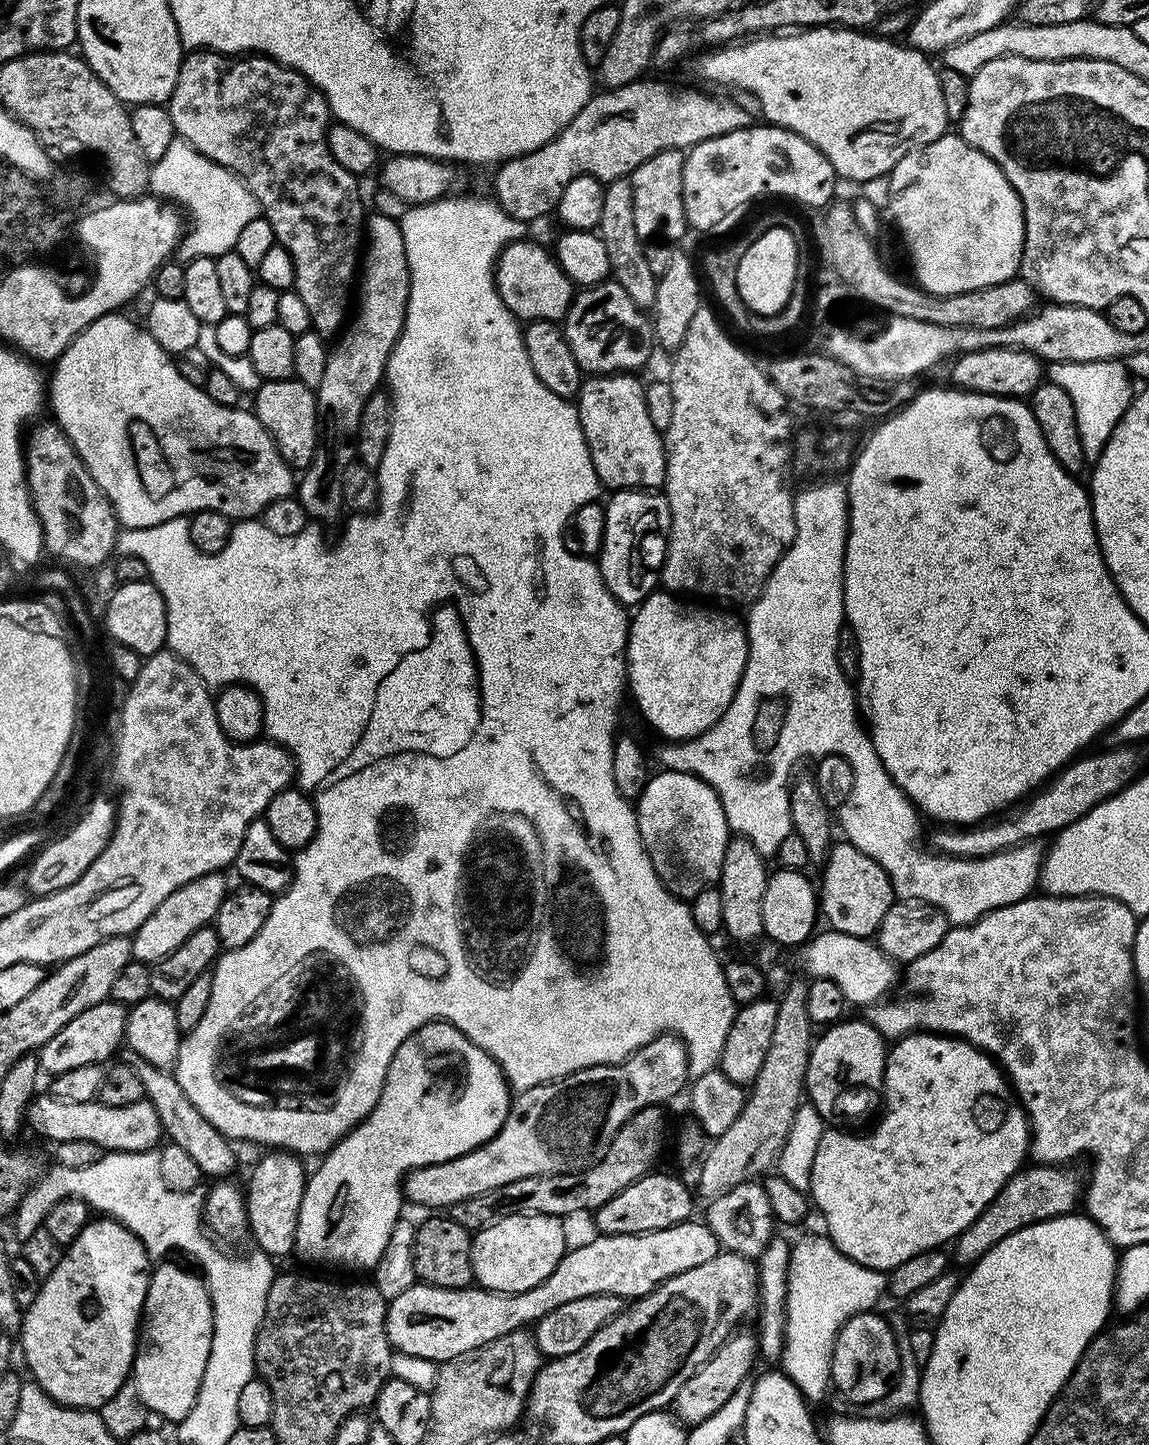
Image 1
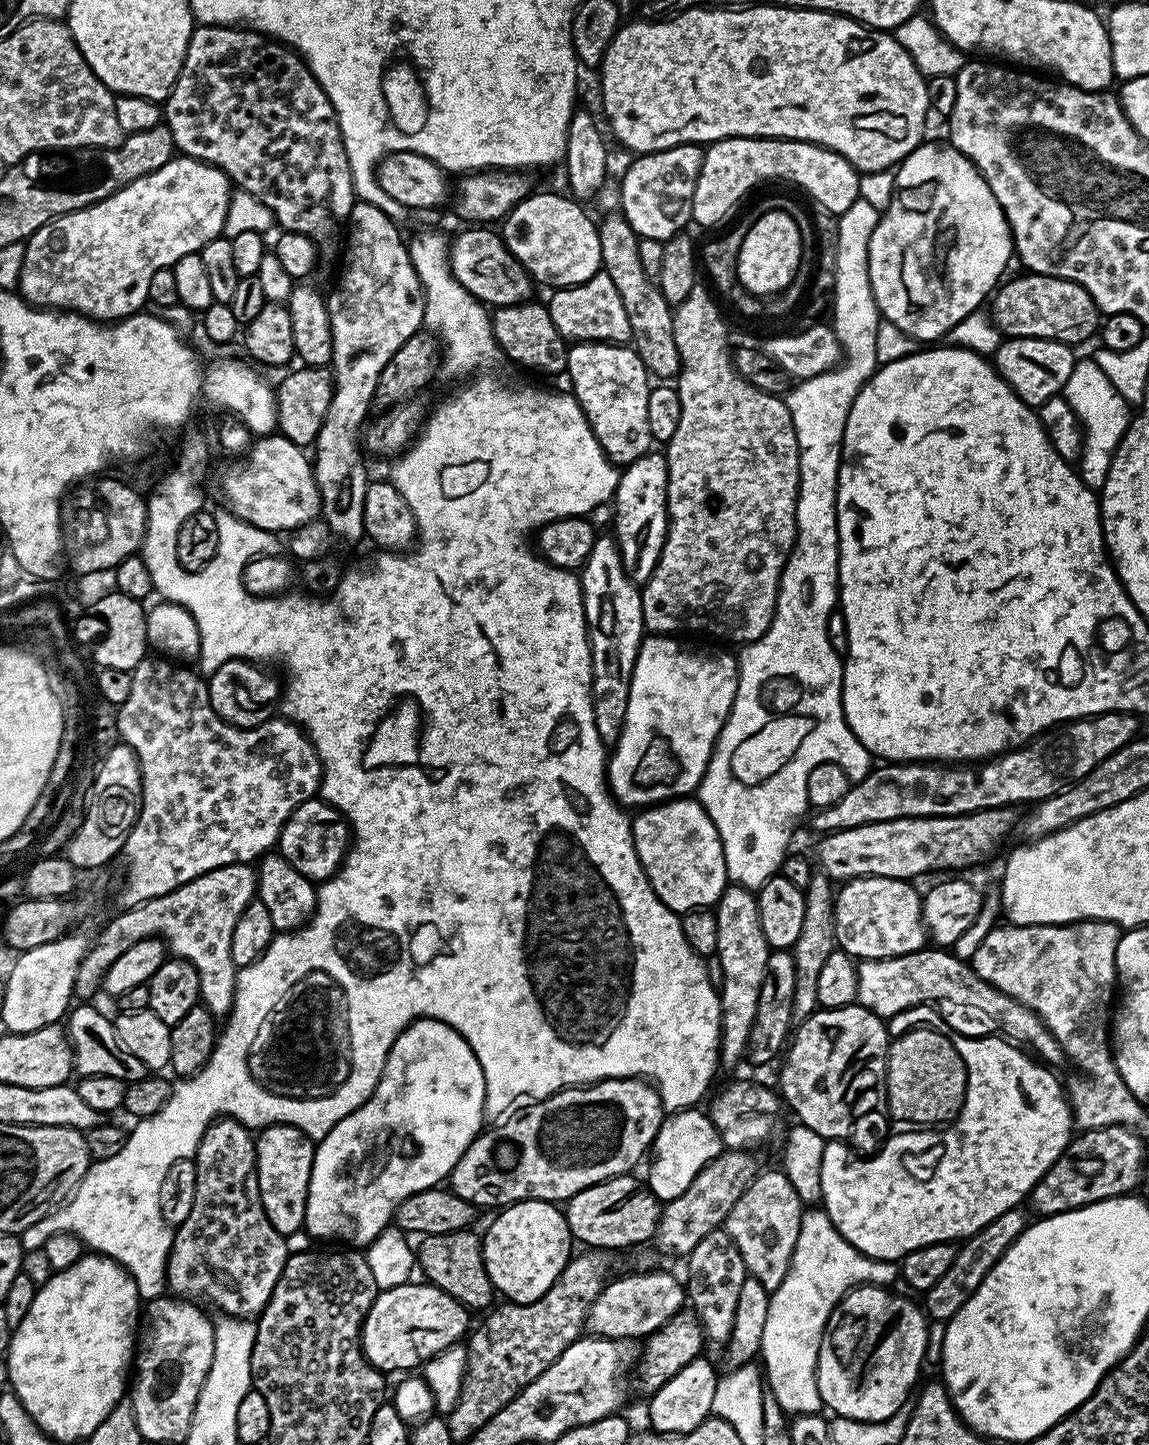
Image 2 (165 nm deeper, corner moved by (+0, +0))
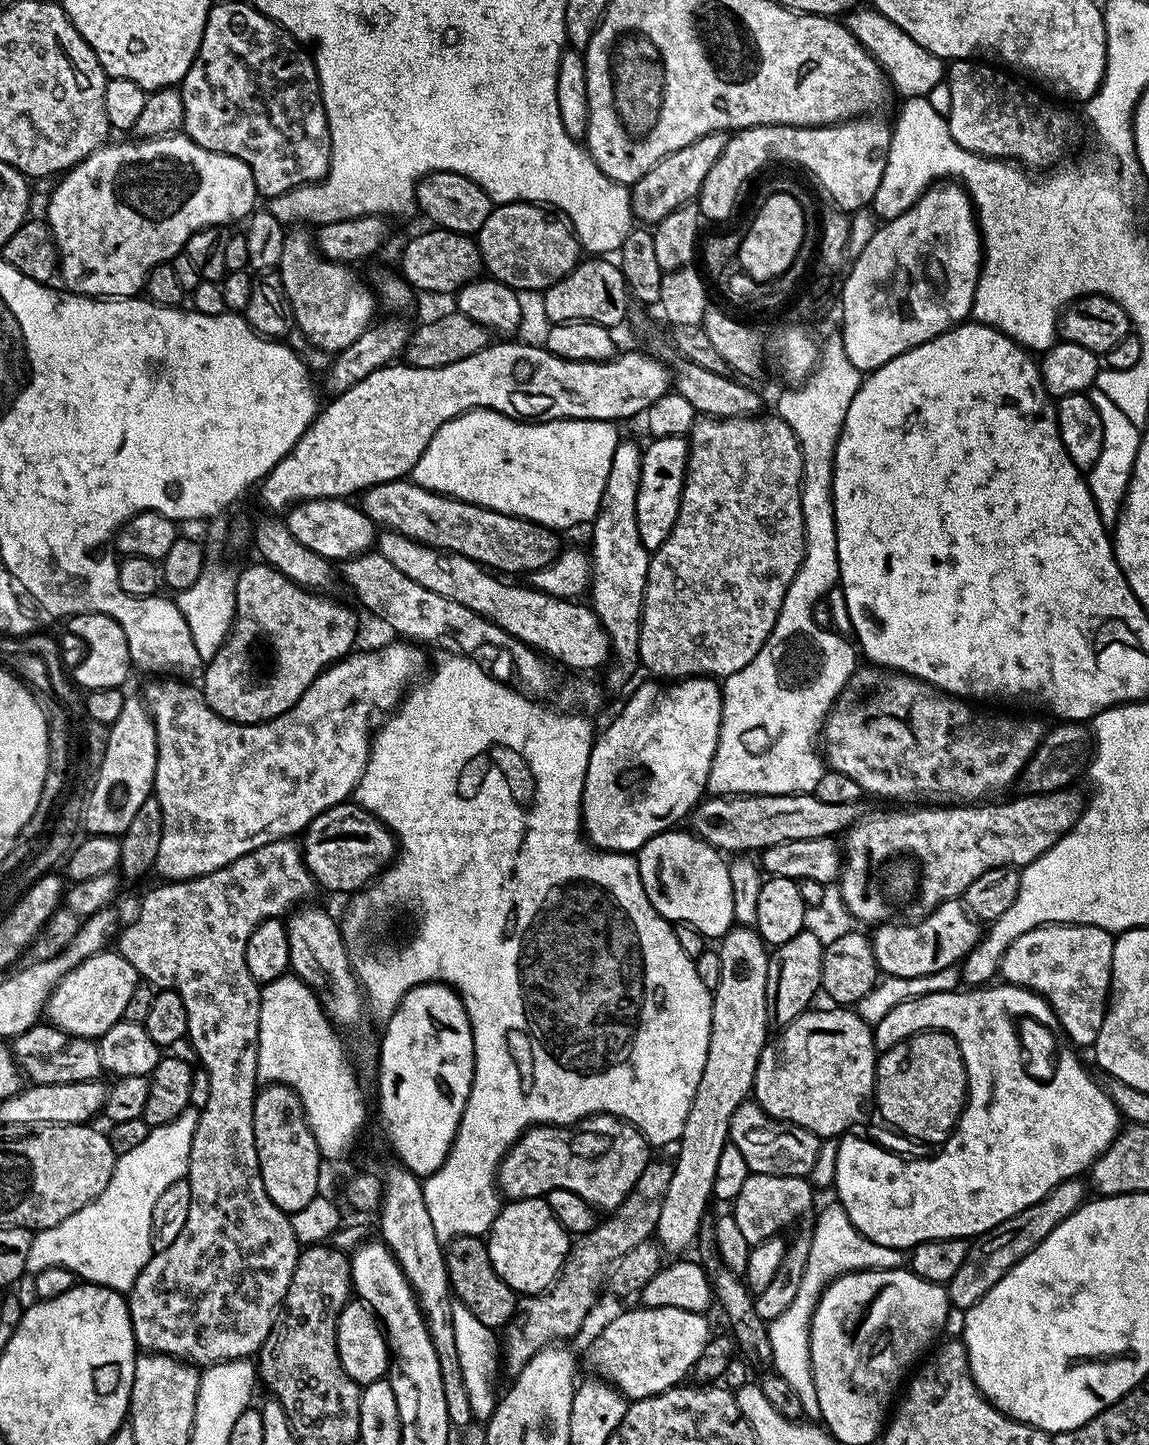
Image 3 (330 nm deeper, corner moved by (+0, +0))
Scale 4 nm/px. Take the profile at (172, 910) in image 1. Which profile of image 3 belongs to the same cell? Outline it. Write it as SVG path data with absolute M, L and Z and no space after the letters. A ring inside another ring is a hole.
M105 950L86 958L78 966L71 968L58 982L55 990L49 994L46 1005L47 1019L56 1028L68 1032L71 1036L99 1038L110 1030L119 1020L124 1019L126 1002L134 994L142 978L126 962L119 951Z

